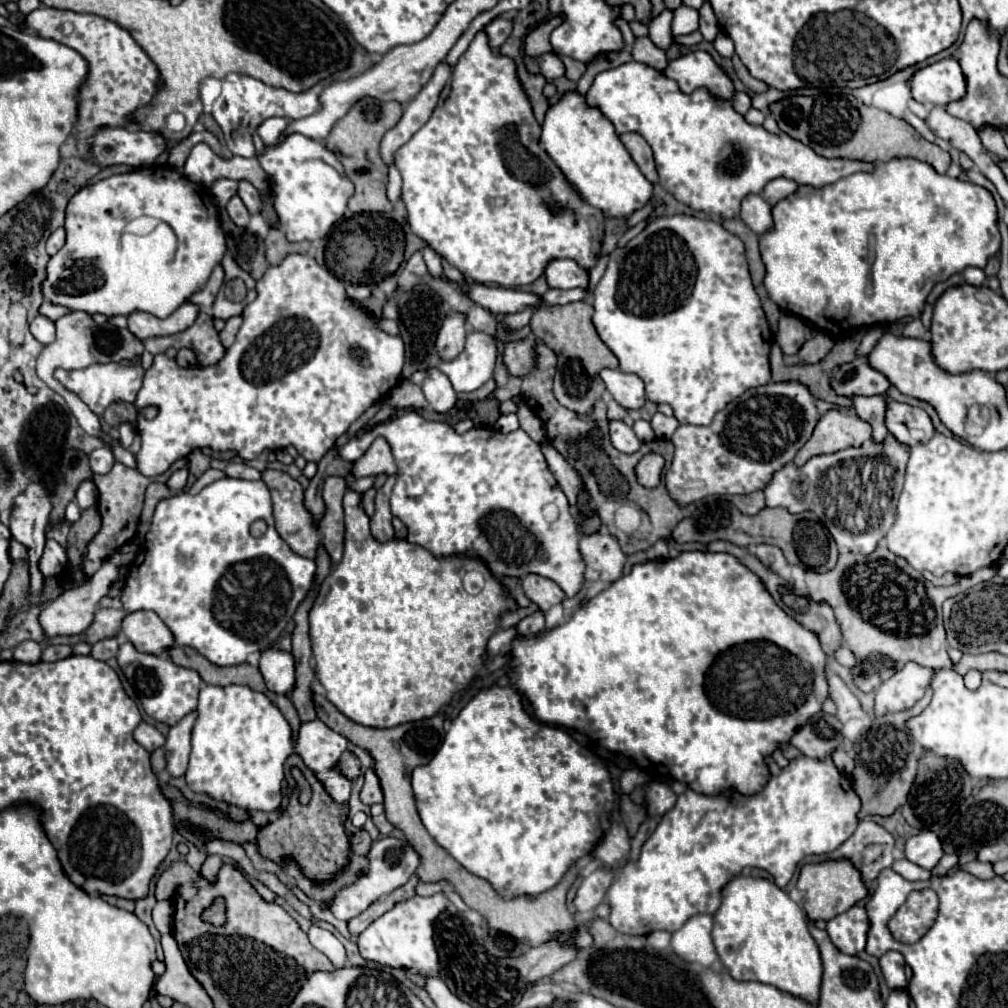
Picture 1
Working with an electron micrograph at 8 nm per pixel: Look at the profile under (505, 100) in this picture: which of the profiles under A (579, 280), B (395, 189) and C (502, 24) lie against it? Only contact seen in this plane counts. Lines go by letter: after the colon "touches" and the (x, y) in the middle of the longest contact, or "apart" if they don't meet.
A: touches (565, 258)
B: touches (401, 179)
C: touches (489, 41)

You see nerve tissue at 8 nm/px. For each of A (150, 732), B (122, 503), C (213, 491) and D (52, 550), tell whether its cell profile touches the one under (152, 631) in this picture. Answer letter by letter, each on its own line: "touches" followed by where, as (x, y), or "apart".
A: apart
B: apart
C: touches (159, 618)
D: apart

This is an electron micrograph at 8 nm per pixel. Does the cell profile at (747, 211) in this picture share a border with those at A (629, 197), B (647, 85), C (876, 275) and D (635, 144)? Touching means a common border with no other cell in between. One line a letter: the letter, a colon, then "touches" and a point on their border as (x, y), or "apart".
A: apart
B: touches (742, 200)
C: touches (772, 222)
D: apart

